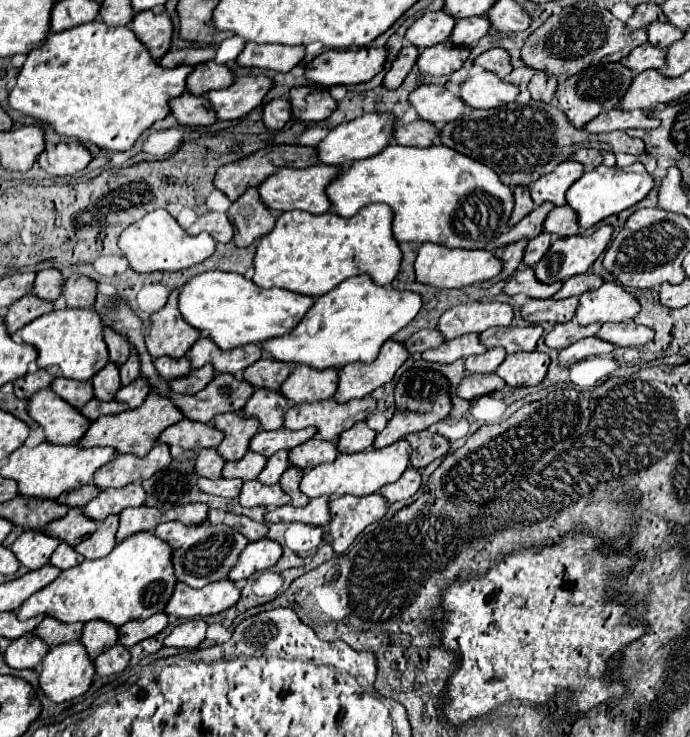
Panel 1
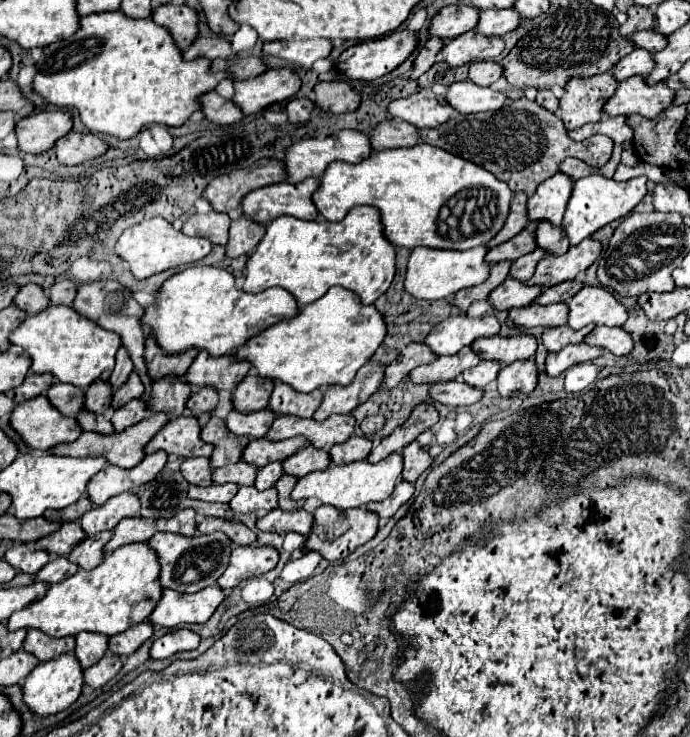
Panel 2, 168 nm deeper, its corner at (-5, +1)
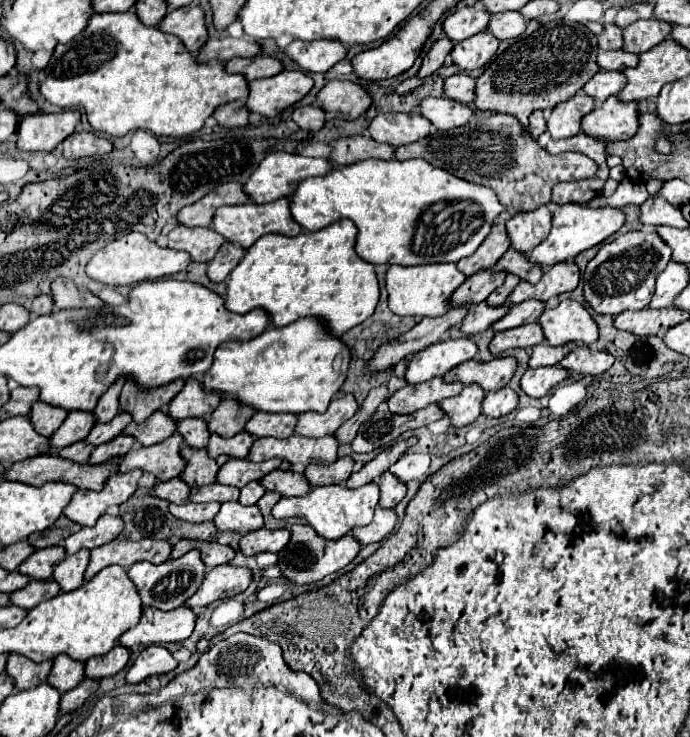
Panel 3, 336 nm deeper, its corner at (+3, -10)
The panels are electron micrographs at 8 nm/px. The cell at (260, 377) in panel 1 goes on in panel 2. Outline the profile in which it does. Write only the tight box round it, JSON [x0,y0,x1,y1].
[233,373,273,413]

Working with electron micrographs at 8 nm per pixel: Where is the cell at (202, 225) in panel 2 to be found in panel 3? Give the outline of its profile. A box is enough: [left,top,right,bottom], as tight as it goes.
[167,226,223,262]

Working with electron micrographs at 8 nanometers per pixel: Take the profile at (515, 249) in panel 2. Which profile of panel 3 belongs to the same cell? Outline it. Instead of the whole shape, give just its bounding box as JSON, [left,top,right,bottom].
[449,270,505,306]

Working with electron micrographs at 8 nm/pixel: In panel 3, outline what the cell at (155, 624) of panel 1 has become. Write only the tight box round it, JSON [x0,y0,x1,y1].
[85,644,129,680]

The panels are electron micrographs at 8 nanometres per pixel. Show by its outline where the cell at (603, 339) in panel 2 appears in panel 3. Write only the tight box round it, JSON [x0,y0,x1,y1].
[561,346,613,376]

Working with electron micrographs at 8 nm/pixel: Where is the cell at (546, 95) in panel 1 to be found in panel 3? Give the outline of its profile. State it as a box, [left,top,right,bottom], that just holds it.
[529,110,547,140]

